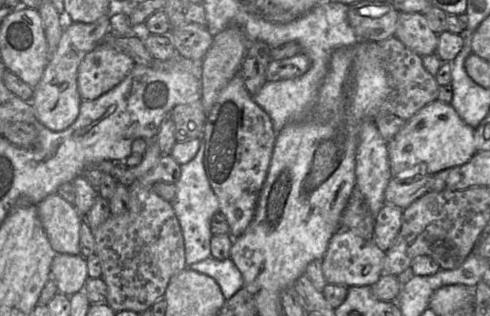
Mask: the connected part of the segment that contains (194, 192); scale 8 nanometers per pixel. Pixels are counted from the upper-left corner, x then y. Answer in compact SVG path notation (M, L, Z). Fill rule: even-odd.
M200 138L200 147L195 157L181 165L181 176L176 182L176 196L171 202L182 230L187 267L211 256L210 241L213 236L211 220L219 211L219 201L208 180L204 167L205 142Z

